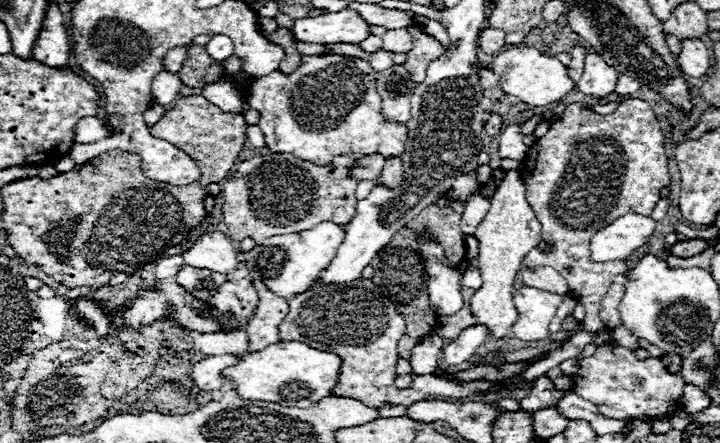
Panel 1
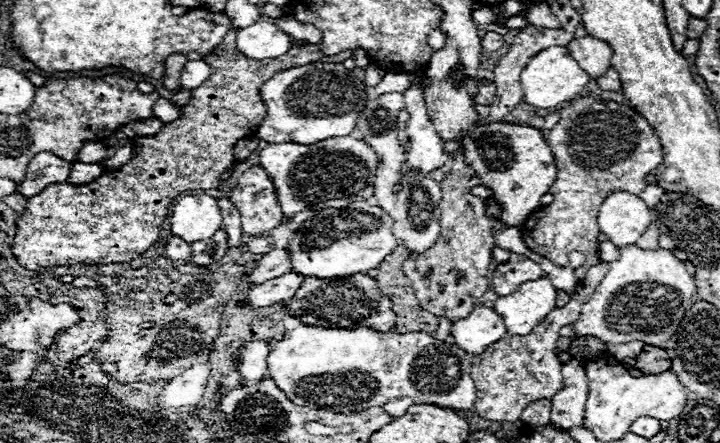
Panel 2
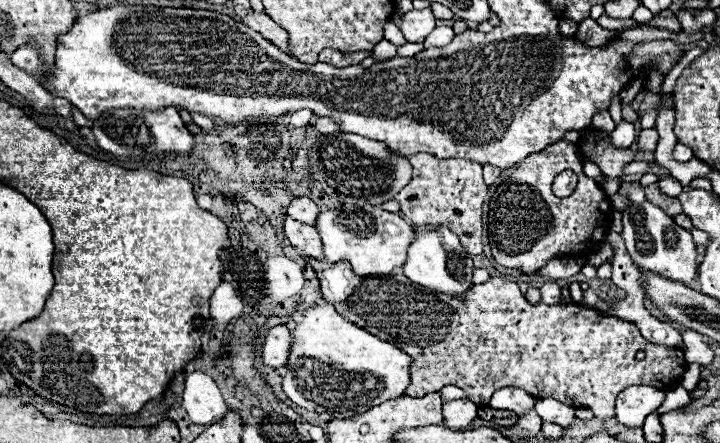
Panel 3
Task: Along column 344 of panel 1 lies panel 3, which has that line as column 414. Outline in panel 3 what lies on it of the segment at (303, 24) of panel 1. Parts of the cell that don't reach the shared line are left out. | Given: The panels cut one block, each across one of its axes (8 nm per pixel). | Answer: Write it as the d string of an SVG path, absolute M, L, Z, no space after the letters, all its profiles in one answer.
M430 8L410 10L402 16L400 30L408 42L422 44L426 40L426 36L432 32L432 28L436 28L436 18L434 18Z

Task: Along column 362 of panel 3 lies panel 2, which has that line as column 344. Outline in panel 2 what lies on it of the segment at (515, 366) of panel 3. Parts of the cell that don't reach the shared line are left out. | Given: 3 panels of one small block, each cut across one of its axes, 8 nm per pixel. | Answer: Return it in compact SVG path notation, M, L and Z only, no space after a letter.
M366 274L340 276L340 280L318 280L304 278L304 284L296 290L296 296L288 300L288 308L304 324L316 324L324 328L376 328L380 332L394 330L396 314L392 302L384 296L374 278Z

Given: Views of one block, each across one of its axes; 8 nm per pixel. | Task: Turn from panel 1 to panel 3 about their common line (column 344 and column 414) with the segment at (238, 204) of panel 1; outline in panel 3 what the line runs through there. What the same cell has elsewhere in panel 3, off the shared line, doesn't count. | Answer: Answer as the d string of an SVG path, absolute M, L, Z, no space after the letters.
M432 154L410 156L410 164L414 168L412 180L396 194L404 218L418 228L436 228L444 224L460 236L468 254L482 254L482 202L488 192L482 180L482 166L472 160L442 160Z

